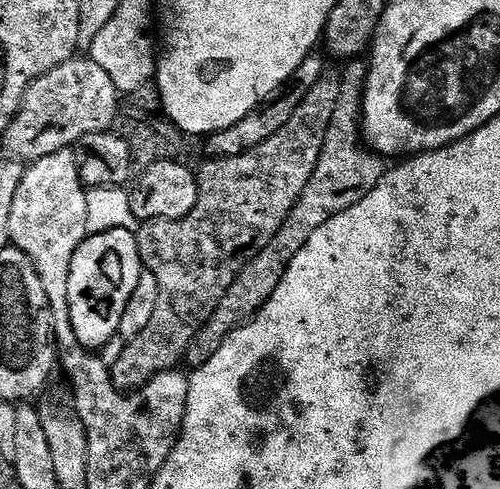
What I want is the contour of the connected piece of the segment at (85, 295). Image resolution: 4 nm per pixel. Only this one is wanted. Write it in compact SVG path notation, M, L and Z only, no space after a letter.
M112 229L92 234L75 250L71 274L67 278L67 302L75 338L90 350L101 350L118 335L123 310L138 285L143 265L136 233Z

